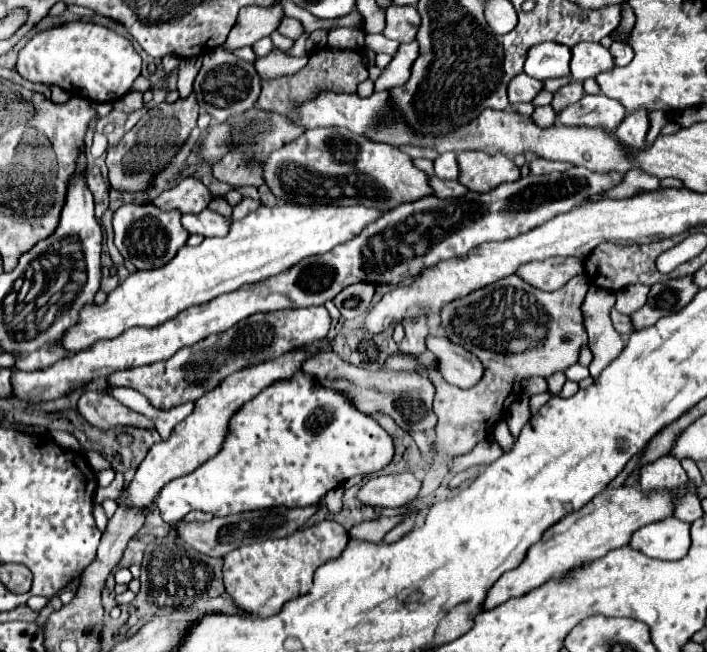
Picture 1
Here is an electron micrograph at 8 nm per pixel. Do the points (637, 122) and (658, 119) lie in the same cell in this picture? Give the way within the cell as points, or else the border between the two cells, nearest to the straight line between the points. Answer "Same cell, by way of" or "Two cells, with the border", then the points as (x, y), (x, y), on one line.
Two cells, with the border (645, 145), (646, 137), (650, 128), (650, 111)

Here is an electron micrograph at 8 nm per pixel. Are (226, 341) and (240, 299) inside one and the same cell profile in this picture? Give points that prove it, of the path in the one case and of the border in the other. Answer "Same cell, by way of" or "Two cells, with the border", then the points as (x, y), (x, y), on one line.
Two cells, with the border (174, 356), (181, 348), (192, 346), (207, 336), (225, 332), (225, 330), (229, 330), (229, 328), (238, 324), (241, 320), (253, 314), (294, 309)

